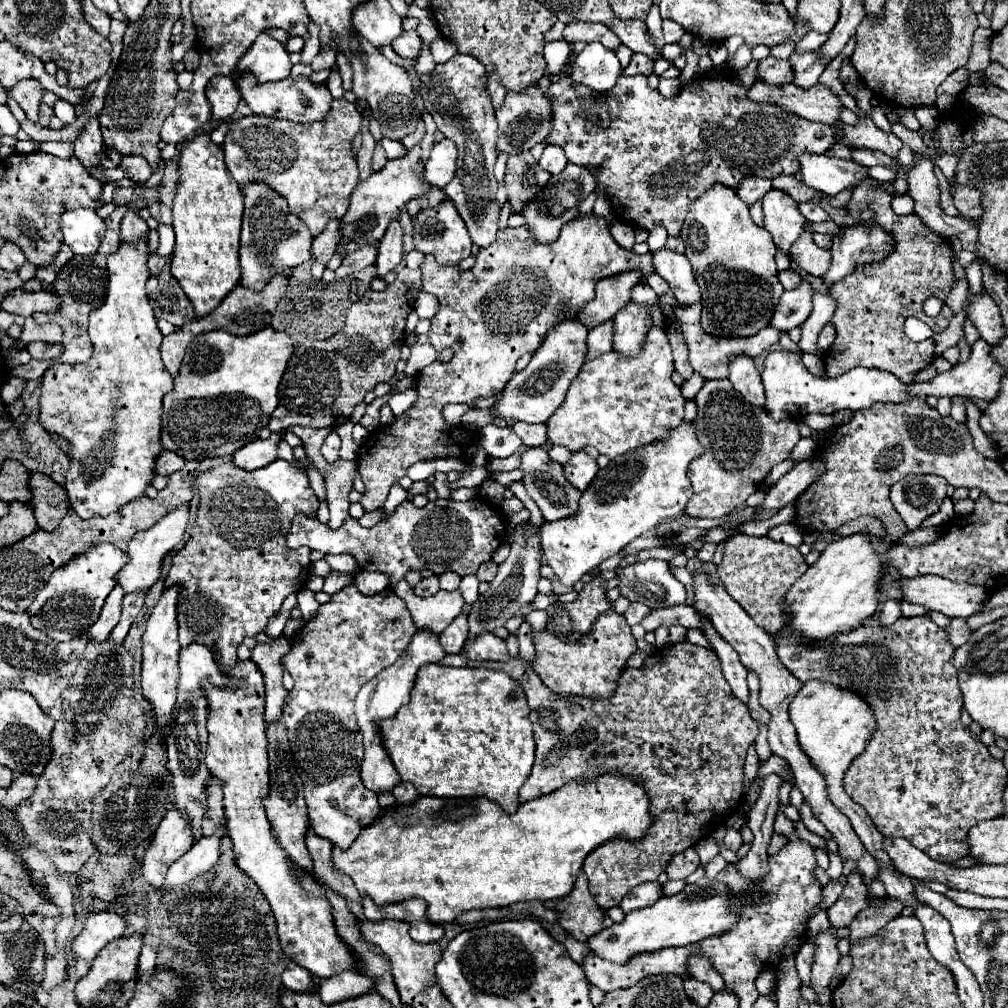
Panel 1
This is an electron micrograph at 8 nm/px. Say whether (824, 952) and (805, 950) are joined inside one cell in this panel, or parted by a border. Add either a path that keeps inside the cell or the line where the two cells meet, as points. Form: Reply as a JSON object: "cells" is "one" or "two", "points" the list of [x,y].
{"cells":"two","points":[[809,941],[816,945],[815,954],[812,962],[812,988]]}

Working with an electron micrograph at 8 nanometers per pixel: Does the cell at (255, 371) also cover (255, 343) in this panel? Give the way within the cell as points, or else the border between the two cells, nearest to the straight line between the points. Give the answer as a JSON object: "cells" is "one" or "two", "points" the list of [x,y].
{"cells":"one","points":[[259,357]]}

